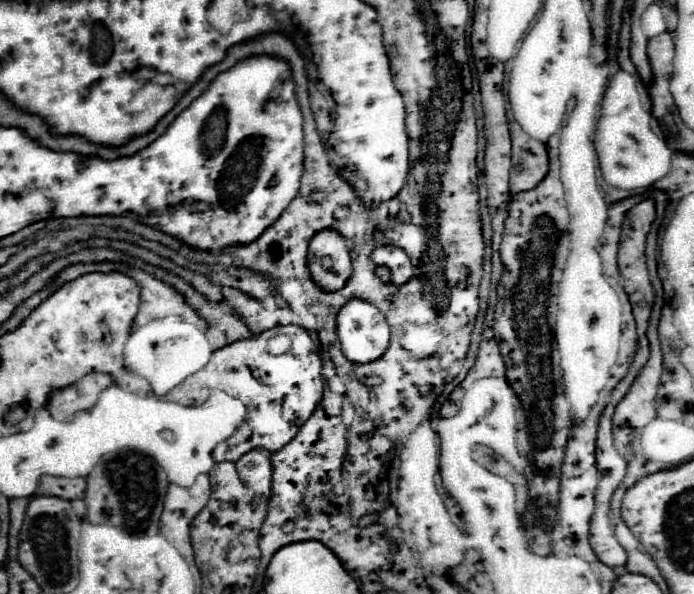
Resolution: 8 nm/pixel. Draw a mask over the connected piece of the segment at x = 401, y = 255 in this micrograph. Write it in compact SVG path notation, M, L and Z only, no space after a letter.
M386 244L386 246L376 248L372 254L372 260L376 266L382 266L382 268L376 268L376 274L382 280L392 280L394 284L400 284L400 282L406 282L412 274L412 262L406 256L406 252L398 246Z

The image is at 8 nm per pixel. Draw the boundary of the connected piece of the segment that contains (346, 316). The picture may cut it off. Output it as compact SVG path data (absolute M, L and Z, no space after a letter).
M350 300L338 314L338 338L348 360L374 362L390 344L390 326L376 306Z

